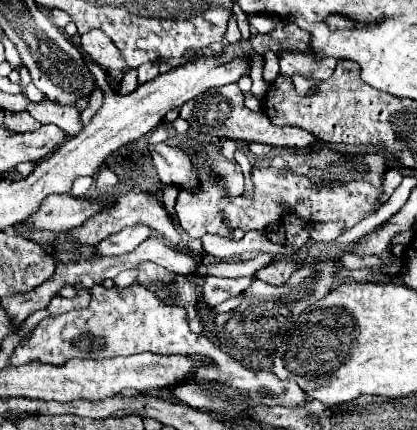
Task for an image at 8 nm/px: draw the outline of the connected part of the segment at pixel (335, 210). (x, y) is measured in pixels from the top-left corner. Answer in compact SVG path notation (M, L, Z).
M310 147L310 151L286 151L258 163L262 163L262 169L252 169L254 203L248 209L230 207L224 211L224 225L230 233L234 229L268 229L282 223L286 211L294 211L296 217L306 223L344 221L344 229L352 229L378 209L384 193L382 183L386 157L382 153L360 153L348 157L340 153L332 155L326 147Z

